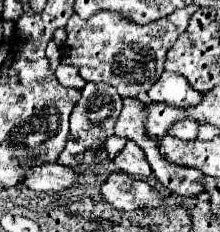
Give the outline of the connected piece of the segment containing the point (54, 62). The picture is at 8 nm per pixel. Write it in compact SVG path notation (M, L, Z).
M53 40L47 44L46 57L49 60L50 67L53 71L61 64L61 51Z

